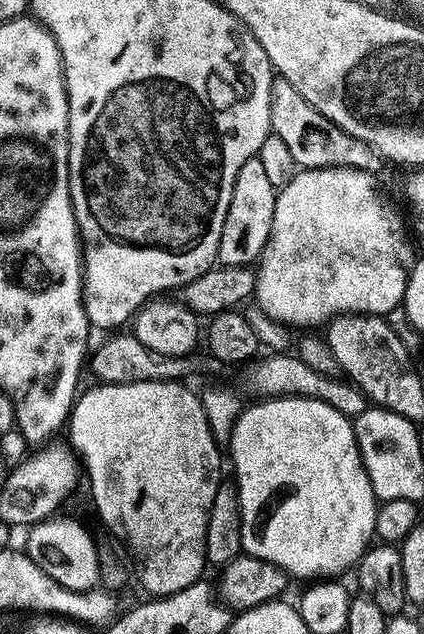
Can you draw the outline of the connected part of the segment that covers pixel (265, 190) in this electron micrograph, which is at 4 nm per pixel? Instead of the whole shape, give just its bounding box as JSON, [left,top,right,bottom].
[217,156,277,266]

